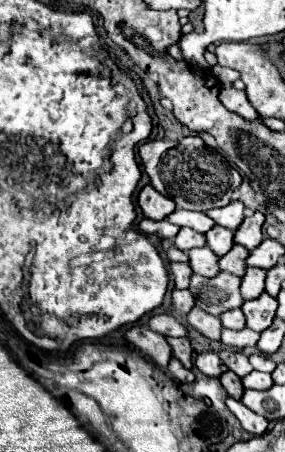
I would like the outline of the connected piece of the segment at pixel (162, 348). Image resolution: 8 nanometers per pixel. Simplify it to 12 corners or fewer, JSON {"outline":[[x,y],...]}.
{"outline":[[133,326],[127,340],[167,368],[173,350],[165,336]]}

